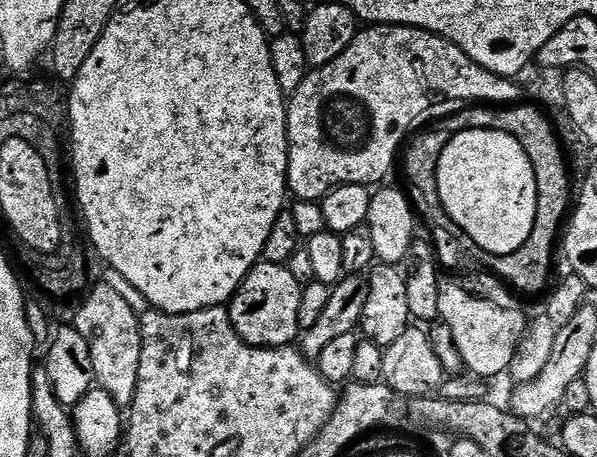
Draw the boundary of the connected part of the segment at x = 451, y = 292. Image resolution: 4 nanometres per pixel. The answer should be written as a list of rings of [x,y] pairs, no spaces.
[[[440,282],[441,289],[439,319],[449,325],[449,330],[453,333],[453,341],[457,341],[457,349],[463,358],[464,368],[472,376],[478,376],[484,381],[491,381],[494,375],[507,373],[510,369],[510,362],[513,361],[514,354],[517,353],[518,343],[526,331],[528,316],[523,316],[515,307],[502,307],[499,303],[494,303],[491,299],[478,299],[475,295],[470,295],[463,287],[458,287],[455,283]]]

